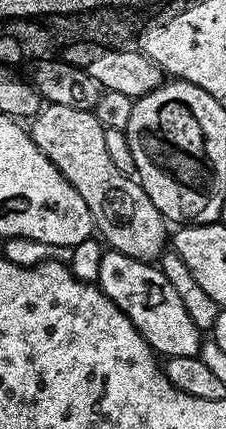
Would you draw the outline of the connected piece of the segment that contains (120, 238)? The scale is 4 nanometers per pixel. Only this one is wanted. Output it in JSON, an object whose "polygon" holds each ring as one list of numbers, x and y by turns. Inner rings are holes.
{"polygon":[[46,104,28,124,32,142,36,142,36,146,40,146,40,150,53,162,56,170,60,170,60,174,64,174,64,178,68,178,68,182,72,182,72,186,76,186,80,198,84,198,94,219,97,235,113,251,128,254,128,258,147,262,157,261,168,248,168,232,166,236,168,221,165,216,160,214,160,210,156,210,156,206,152,206,152,198,148,198,148,194,144,194,142,185,134,176,126,176,120,170,116,170,112,157,108,155,108,146,104,143,106,129,94,112,85,112,76,110,73,106,56,106,55,104]]}

